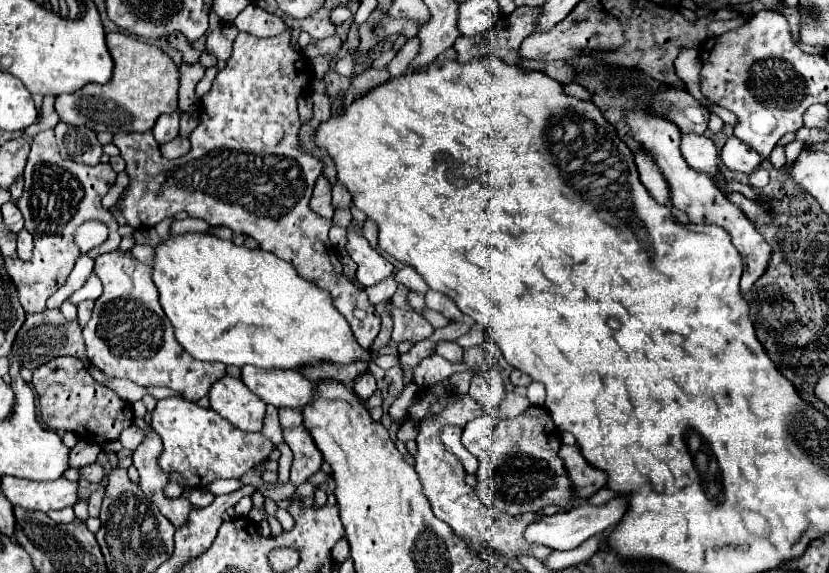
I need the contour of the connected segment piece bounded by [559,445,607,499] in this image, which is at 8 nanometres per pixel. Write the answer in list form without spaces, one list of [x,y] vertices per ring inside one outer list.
[[[561,445],[559,457],[563,459],[569,479],[573,483],[573,489],[579,497],[587,499],[593,493],[597,493],[601,487],[607,485],[607,473],[591,467],[591,463],[583,459],[577,445]]]

